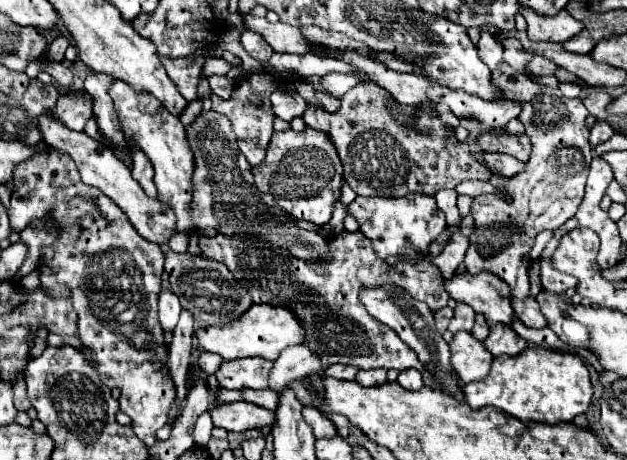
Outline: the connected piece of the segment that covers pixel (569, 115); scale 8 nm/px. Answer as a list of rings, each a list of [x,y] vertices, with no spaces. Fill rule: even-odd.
[[[501,63],[493,71],[493,81],[505,91],[507,97],[515,97],[517,101],[535,101],[521,103],[523,111],[519,121],[525,125],[525,131],[533,143],[533,151],[525,169],[513,175],[501,189],[491,195],[479,195],[471,203],[471,217],[475,219],[473,233],[469,235],[469,249],[465,255],[465,267],[473,273],[487,269],[499,275],[509,287],[513,295],[513,309],[517,311],[521,323],[531,329],[547,327],[547,319],[539,311],[539,303],[529,297],[529,259],[527,253],[533,247],[537,233],[549,229],[557,229],[565,221],[569,221],[585,193],[585,179],[589,175],[591,145],[589,131],[585,127],[587,109],[581,99],[553,99],[551,93],[563,95],[559,89],[549,89],[545,85],[537,85],[529,75],[513,69],[507,63]]]

